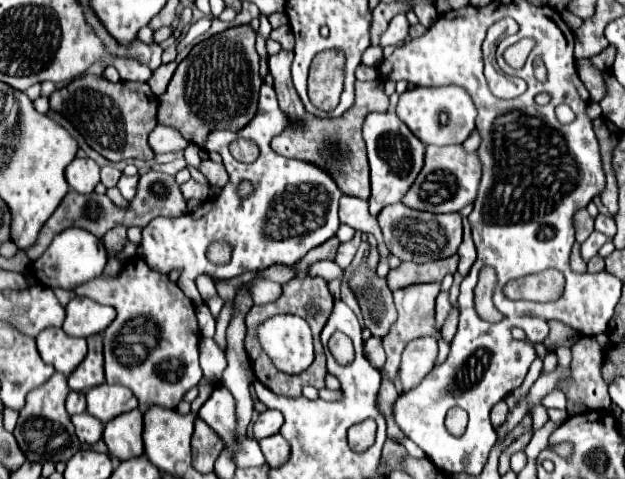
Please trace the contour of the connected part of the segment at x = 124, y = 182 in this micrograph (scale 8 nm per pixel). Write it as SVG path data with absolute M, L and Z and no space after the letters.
M121 175L119 183L117 183L117 189L121 191L121 195L123 195L127 201L133 201L133 197L135 197L135 193L137 193L137 181L139 181L139 177Z

